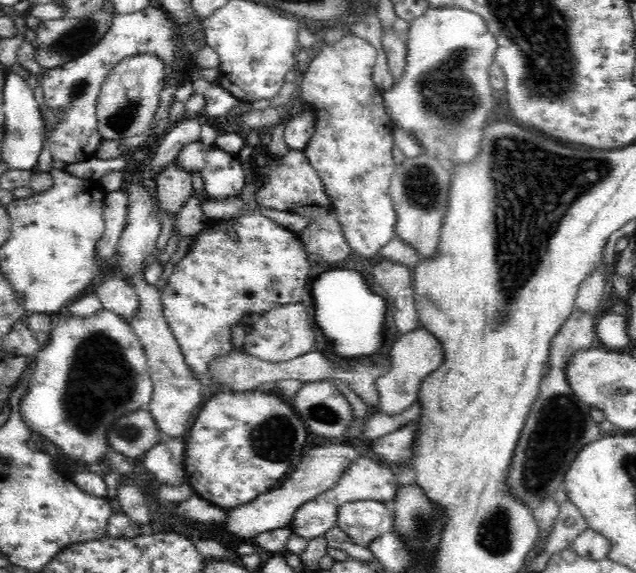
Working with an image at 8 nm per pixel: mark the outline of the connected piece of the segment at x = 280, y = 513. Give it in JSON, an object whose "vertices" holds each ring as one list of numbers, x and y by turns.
{"vertices":[[333,444,331,446,315,445,314,447,307,447,307,450,303,454,301,461,295,468,291,470,289,475,273,489,260,494,257,499,249,502,249,504,243,504,243,506,227,509,226,518,224,522,224,528,232,535,238,536,241,539,256,537,261,533,272,531,277,528,285,528,291,522,295,512,303,505,317,498,318,494,333,488,337,482,341,480,341,476,345,474,345,470,353,463,353,460,357,460,357,457,365,456,359,455,355,446,349,446,349,444]]}

